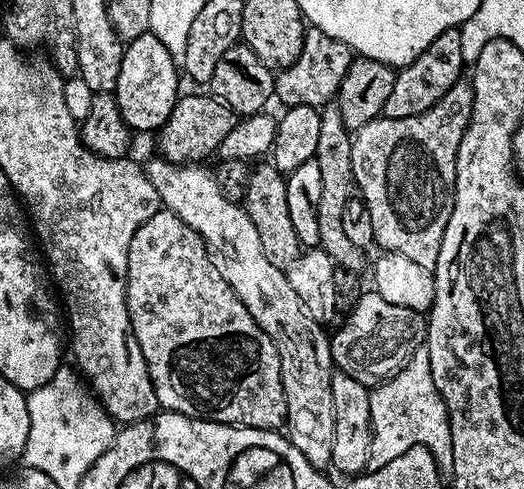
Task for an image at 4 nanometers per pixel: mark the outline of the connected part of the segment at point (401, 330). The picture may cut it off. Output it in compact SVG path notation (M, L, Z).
M374 290L359 299L354 310L346 313L343 325L330 337L331 359L340 372L374 386L401 371L418 348L424 347L427 322L422 312L385 302Z

